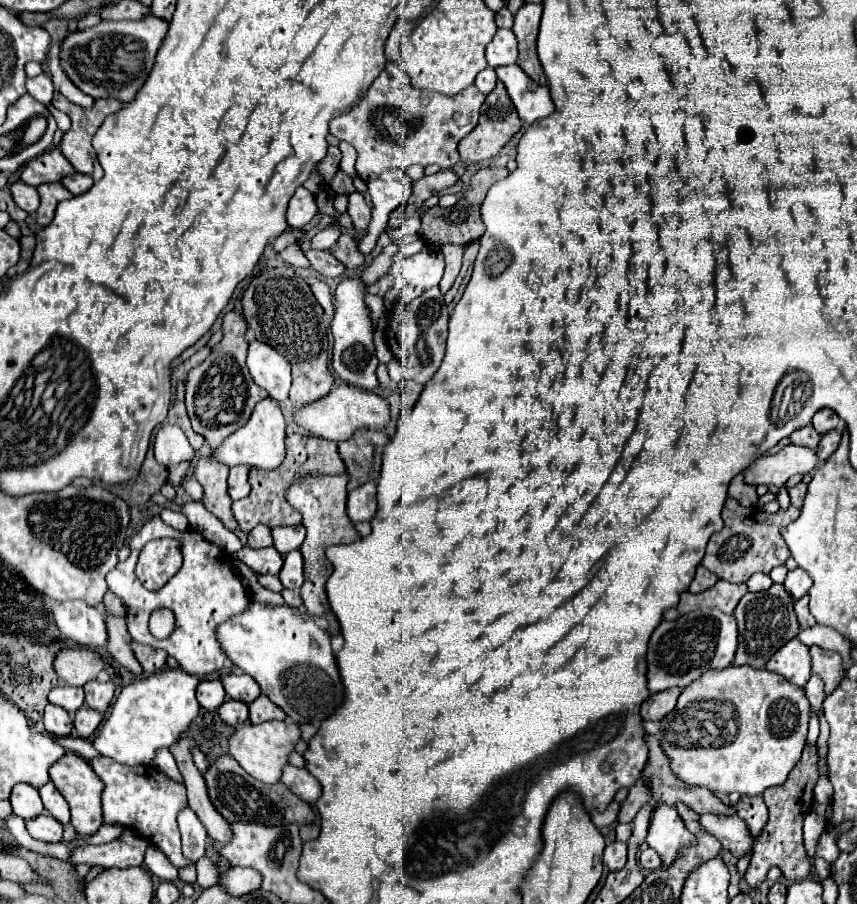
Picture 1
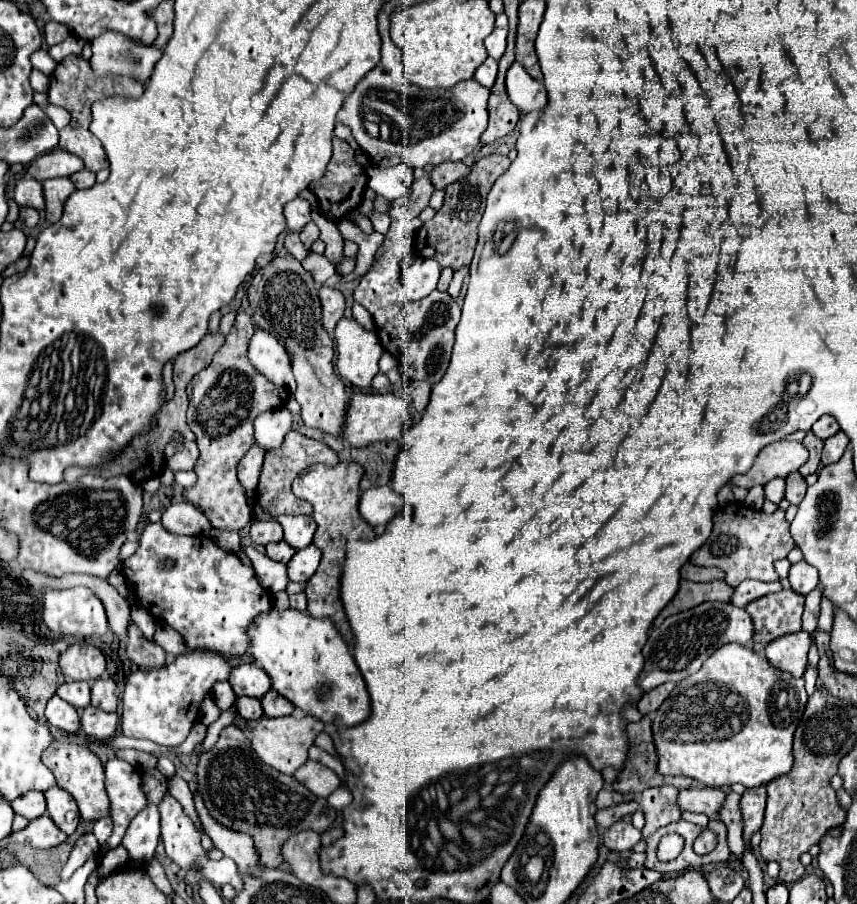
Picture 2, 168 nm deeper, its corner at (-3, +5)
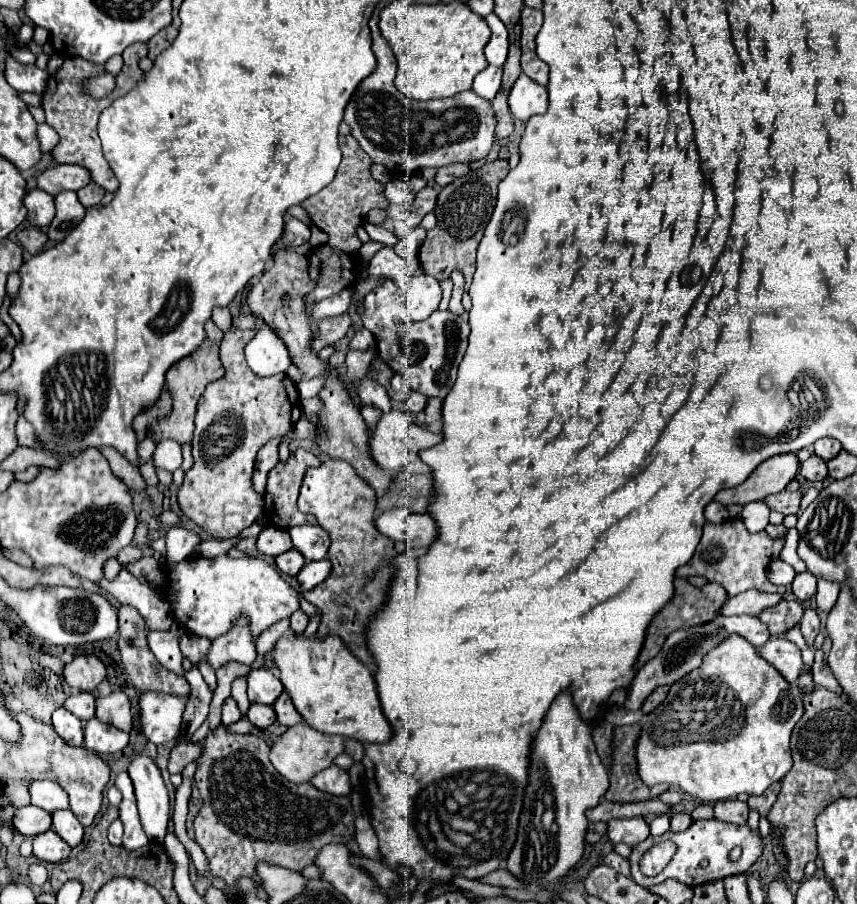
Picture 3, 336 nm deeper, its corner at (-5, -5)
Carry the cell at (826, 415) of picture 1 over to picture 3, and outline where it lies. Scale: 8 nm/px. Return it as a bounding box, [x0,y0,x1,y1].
[813,437,841,461]

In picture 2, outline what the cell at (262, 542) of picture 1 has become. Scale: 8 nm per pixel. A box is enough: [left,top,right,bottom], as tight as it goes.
[251,521,283,545]

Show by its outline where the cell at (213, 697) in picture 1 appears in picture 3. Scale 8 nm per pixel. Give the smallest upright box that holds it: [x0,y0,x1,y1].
[223,697,241,725]

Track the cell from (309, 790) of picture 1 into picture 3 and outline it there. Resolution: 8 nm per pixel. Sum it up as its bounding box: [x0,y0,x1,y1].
[311,765,351,795]

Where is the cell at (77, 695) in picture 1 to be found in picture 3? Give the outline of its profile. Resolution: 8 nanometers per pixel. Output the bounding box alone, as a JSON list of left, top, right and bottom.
[63,693,95,721]

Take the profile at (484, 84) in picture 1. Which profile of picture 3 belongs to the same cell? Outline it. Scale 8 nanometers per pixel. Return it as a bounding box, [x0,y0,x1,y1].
[473,65,503,101]

